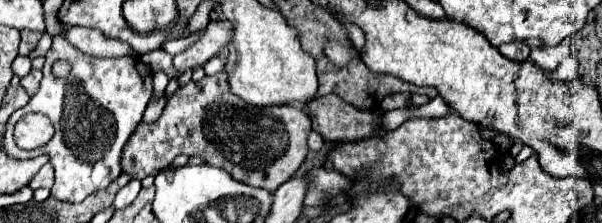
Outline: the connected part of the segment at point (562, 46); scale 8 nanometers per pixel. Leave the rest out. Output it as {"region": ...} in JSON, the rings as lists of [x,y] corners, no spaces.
{"region":[[[565,37],[565,41],[561,41],[555,47],[543,45],[543,47],[537,47],[537,49],[531,49],[531,61],[545,71],[553,71],[561,65],[561,61],[565,57],[571,57],[571,53],[573,53],[571,45],[573,45],[573,39]]]}

